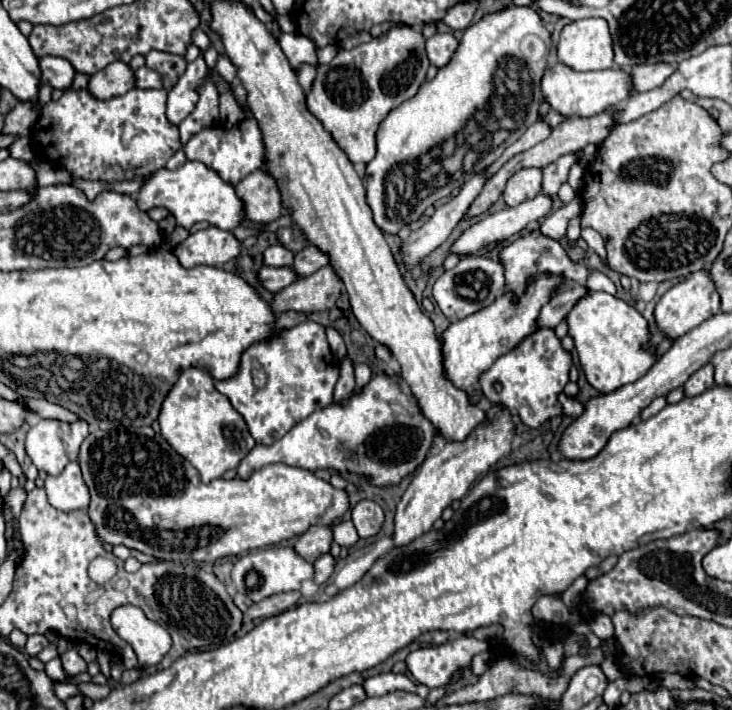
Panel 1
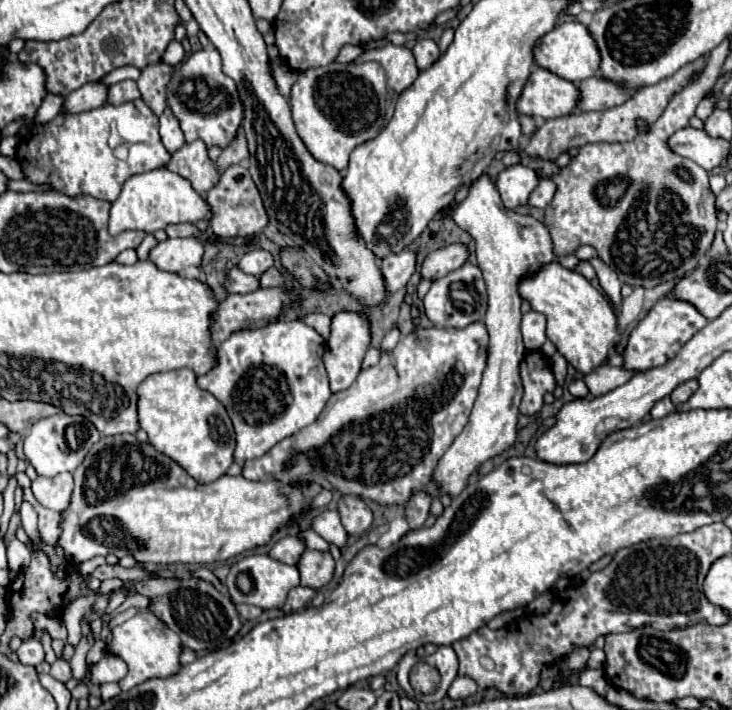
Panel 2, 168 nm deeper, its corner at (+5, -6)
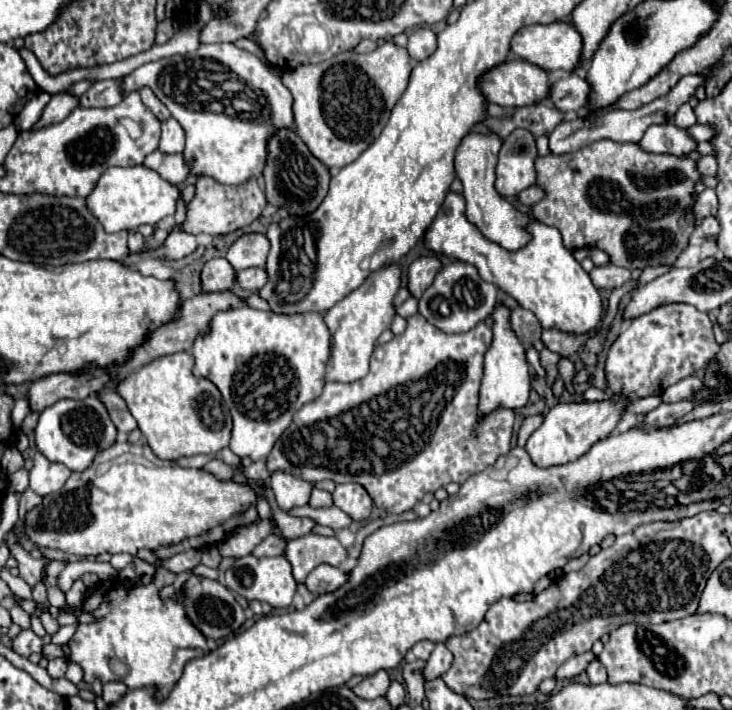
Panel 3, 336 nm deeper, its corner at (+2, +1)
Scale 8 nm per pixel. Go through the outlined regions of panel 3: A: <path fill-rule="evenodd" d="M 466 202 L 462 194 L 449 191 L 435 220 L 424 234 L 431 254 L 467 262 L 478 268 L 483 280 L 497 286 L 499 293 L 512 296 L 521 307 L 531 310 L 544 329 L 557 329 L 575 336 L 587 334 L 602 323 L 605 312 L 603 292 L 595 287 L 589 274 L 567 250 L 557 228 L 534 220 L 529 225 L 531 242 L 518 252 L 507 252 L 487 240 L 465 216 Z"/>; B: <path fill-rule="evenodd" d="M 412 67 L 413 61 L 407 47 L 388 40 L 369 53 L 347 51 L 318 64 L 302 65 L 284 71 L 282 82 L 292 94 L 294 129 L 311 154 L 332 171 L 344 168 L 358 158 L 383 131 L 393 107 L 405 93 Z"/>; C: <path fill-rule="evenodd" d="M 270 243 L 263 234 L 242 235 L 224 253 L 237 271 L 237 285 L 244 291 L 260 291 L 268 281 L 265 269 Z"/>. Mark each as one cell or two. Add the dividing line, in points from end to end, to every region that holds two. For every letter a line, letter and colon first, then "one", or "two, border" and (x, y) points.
A: one
B: one
C: two, border (264, 267), (251, 266), (237, 271)

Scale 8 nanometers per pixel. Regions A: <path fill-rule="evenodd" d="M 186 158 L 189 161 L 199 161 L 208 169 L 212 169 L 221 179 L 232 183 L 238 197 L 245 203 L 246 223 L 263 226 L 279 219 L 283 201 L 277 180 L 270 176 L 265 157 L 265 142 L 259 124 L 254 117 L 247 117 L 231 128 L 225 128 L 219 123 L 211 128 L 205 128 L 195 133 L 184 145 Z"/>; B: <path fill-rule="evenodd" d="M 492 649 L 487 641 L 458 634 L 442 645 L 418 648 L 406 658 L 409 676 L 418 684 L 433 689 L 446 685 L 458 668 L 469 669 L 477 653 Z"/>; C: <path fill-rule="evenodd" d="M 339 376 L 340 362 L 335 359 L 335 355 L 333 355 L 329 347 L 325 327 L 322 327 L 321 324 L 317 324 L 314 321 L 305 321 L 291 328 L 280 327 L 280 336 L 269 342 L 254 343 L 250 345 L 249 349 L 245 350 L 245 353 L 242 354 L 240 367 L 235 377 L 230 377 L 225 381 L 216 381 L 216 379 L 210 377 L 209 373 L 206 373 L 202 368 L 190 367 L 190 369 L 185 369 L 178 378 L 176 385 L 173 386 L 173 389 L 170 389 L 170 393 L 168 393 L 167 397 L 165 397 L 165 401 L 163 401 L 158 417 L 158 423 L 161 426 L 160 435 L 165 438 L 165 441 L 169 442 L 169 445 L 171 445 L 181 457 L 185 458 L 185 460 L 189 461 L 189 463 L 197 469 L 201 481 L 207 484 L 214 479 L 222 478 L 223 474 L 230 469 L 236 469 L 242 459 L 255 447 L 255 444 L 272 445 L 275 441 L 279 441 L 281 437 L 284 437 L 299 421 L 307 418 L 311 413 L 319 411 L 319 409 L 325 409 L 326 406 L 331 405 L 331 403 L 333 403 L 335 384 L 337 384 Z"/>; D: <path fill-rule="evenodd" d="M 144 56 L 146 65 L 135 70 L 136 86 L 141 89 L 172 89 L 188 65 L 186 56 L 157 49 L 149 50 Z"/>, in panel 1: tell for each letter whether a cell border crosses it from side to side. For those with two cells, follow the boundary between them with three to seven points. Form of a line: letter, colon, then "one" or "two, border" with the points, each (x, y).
A: two, border (266, 168), (256, 168), (235, 185)
B: one
C: two, border (216, 381), (214, 386), (241, 415), (256, 443)
D: two, border (146, 66), (154, 68), (160, 74), (163, 86)

